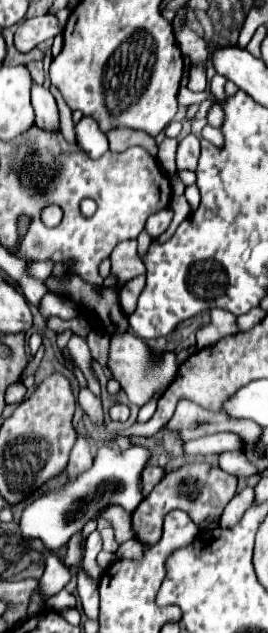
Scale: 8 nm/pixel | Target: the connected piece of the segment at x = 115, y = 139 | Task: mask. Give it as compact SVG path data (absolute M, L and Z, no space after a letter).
M111 128L107 132L107 140L109 140L109 150L111 152L123 152L131 146L141 146L149 154L155 154L153 150L157 150L155 138L147 136L145 132L135 132L135 130L129 130L129 128Z

